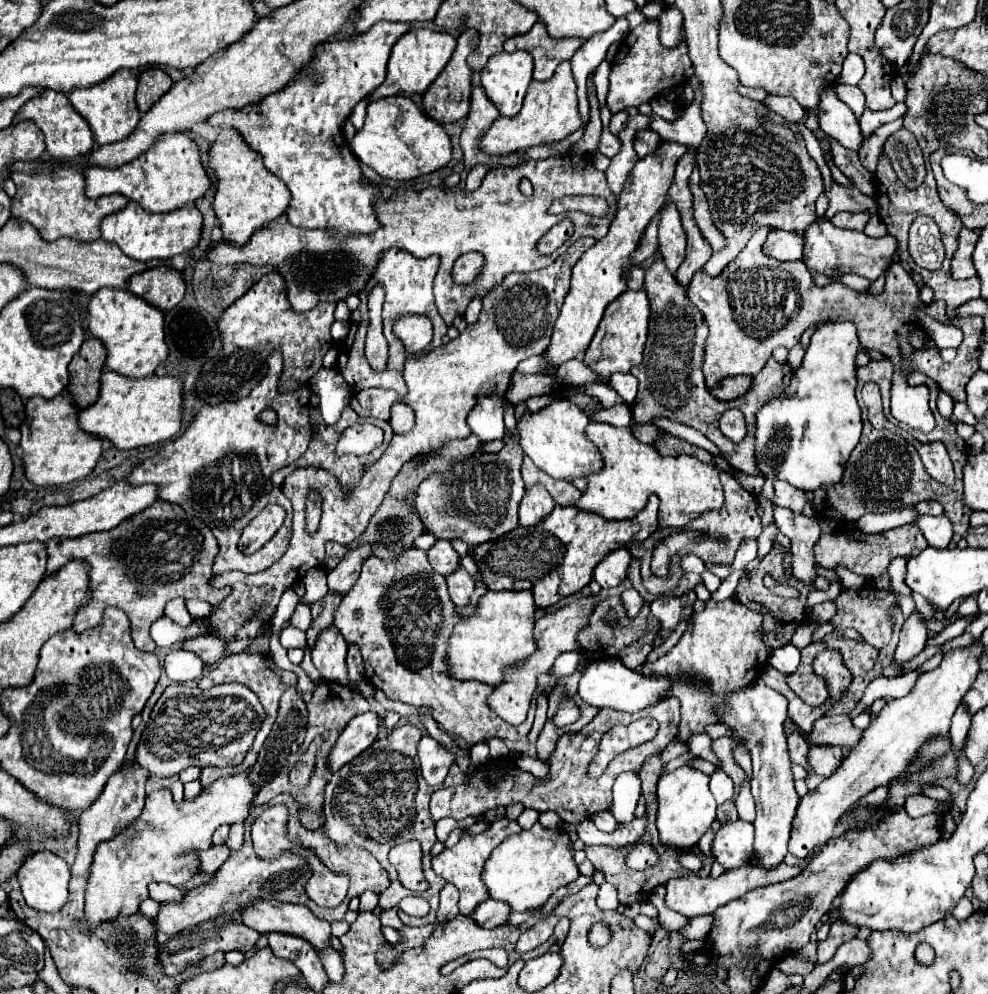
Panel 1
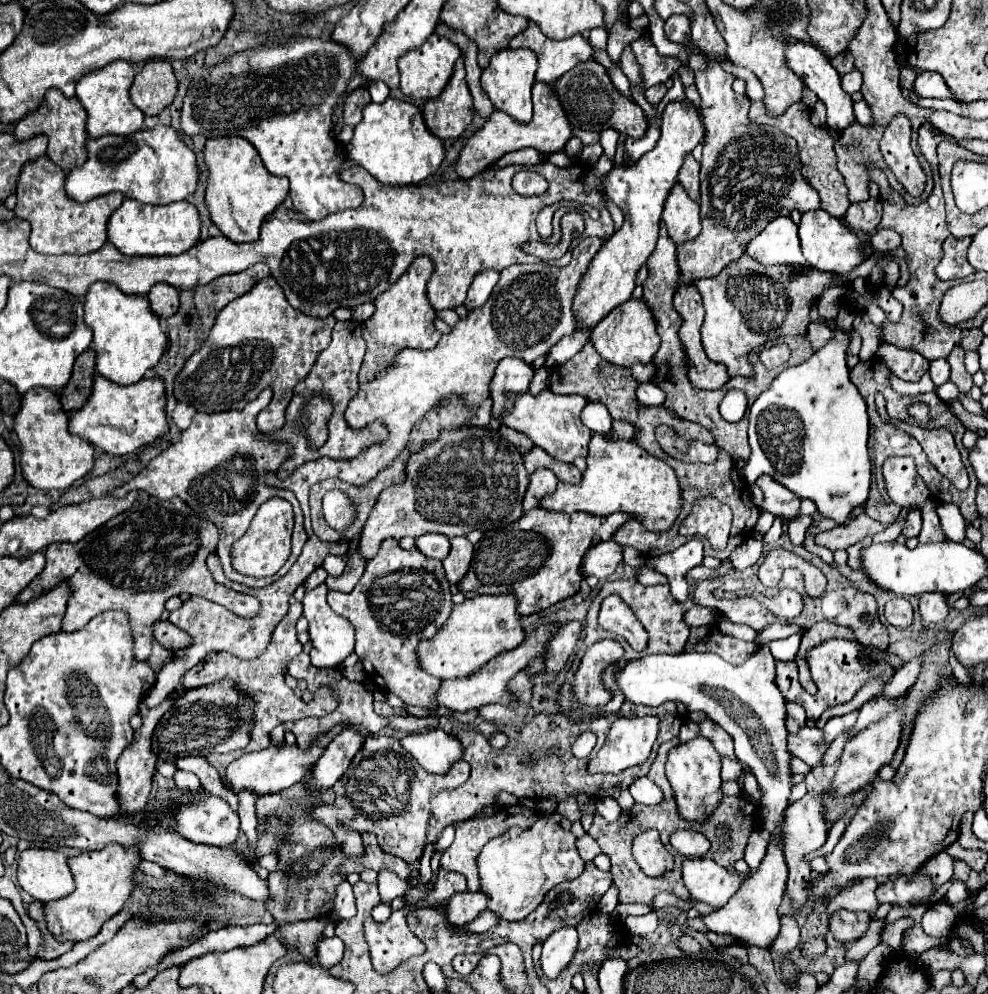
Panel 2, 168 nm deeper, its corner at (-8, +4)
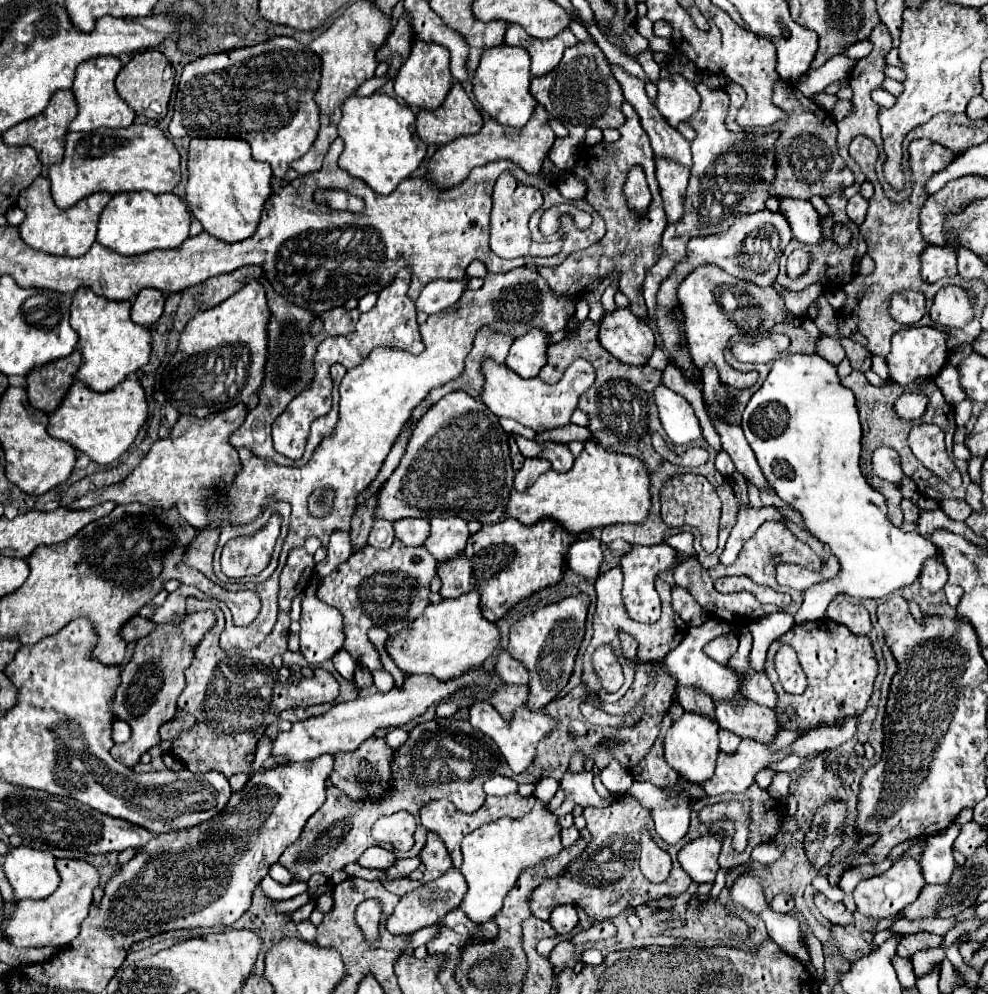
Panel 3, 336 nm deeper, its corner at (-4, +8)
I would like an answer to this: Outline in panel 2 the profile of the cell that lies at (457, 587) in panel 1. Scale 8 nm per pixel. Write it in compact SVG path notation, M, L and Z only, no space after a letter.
M467 536L451 538L451 550L443 558L443 568L451 584L457 584L465 576L465 572L469 570L471 558L473 558L473 544L467 540Z

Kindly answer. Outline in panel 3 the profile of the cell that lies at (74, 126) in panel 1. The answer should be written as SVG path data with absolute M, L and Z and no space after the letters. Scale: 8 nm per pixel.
M57 90L51 96L49 106L39 116L29 118L29 120L9 128L1 138L3 138L5 144L11 144L11 146L23 146L23 144L33 146L37 150L37 154L39 154L39 160L45 166L59 164L63 160L63 152L65 152L65 136L67 136L69 124L73 122L75 116L77 116L77 102L75 102L73 92L71 90Z

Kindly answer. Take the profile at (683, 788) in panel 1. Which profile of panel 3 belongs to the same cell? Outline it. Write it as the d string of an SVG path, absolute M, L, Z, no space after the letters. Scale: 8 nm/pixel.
M685 712L681 720L673 722L671 730L665 736L665 762L687 782L695 786L705 784L715 772L715 762L719 756L717 730L719 730L717 722L709 722L709 718Z

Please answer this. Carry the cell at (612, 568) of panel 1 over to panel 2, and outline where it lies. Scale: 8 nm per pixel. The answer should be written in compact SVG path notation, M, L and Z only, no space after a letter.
M613 540L599 542L593 546L593 550L587 550L583 562L581 562L581 574L595 576L599 580L605 580L615 572L615 568L621 564L621 546Z

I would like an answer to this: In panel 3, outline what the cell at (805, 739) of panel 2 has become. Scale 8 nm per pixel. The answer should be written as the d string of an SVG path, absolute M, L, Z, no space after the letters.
M753 700L737 702L737 706L729 706L729 702L715 702L719 726L735 732L741 738L753 738L761 744L773 744L777 732L781 730L777 722L777 714L771 708L759 706Z

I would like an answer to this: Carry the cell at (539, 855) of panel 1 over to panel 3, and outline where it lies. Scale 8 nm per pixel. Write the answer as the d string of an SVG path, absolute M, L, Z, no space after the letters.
M539 802L521 820L501 818L497 822L473 830L471 834L465 836L461 844L461 852L463 852L461 872L467 880L469 890L467 890L467 898L463 898L459 908L469 918L473 918L473 922L487 922L495 918L501 912L509 890L517 884L521 872L525 868L545 862L547 858L559 856L561 850L563 850L561 826L557 822L557 816Z

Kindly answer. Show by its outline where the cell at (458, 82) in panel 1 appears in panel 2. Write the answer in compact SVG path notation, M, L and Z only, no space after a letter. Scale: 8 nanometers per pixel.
M459 58L459 62L455 64L455 72L441 96L425 104L423 118L431 134L441 140L449 140L465 134L465 130L473 122L473 114L475 110L465 82L463 58Z

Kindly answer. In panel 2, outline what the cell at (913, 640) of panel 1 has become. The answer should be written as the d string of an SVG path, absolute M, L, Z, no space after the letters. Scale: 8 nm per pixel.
M921 594L919 598L919 612L927 624L943 624L943 620L949 614L949 604L947 604L947 594Z

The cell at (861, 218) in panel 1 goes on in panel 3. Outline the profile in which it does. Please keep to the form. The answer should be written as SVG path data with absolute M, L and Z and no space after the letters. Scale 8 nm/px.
M855 194L849 200L849 204L847 204L847 216L849 216L849 220L855 222L857 226L863 224L863 220L867 216L867 206L869 206L869 202L861 194Z

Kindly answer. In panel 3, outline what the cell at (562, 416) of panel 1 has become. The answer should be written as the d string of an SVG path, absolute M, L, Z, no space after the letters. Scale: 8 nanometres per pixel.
M577 358L567 368L561 382L557 382L557 384L545 384L545 382L541 382L541 378L525 380L525 378L513 374L513 370L509 370L505 364L499 366L489 360L483 364L483 374L485 374L485 386L483 386L481 400L487 404L487 408L495 416L513 418L513 420L521 422L523 426L535 430L537 434L571 424L571 414L577 408L581 394L585 390L589 390L595 382L595 370L583 358Z

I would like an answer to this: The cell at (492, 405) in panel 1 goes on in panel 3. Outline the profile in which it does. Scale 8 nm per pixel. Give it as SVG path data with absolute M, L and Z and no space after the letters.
M531 330L525 338L517 338L513 342L505 366L511 368L521 378L535 378L545 364L545 350L547 350L547 336L541 330Z

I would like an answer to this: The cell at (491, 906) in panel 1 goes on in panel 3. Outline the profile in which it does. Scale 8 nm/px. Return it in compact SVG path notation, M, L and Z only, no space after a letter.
M453 868L447 874L443 874L441 878L421 884L417 890L405 894L401 898L401 902L395 906L395 912L391 914L391 918L387 920L387 928L389 928L389 932L395 932L395 934L413 934L423 926L437 924L447 912L459 908L465 894L467 894L467 882L465 882L463 874L457 872L457 868Z

